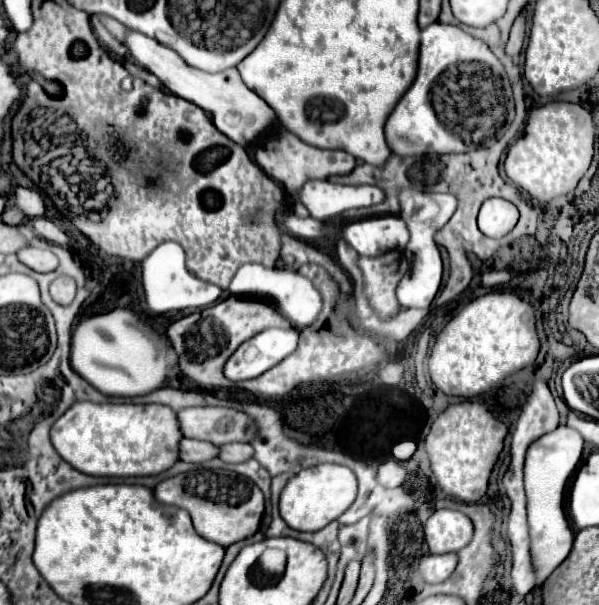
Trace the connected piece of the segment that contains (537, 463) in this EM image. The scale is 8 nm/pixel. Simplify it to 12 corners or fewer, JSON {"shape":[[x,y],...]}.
{"shape":[[558,426],[524,462],[530,554],[540,586],[570,554],[562,500],[582,436]]}

